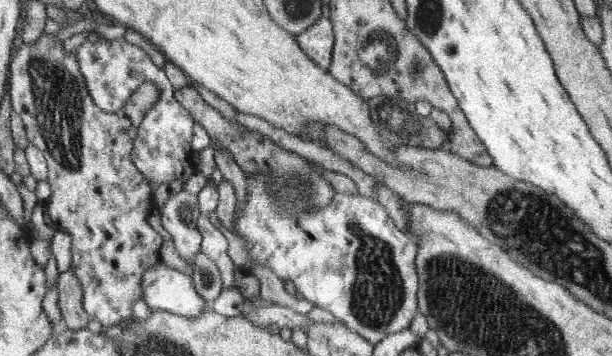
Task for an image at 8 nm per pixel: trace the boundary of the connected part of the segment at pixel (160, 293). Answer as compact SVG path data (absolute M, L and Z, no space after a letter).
M157 262L144 274L145 303L152 309L185 317L198 316L208 304L197 292L192 277Z

